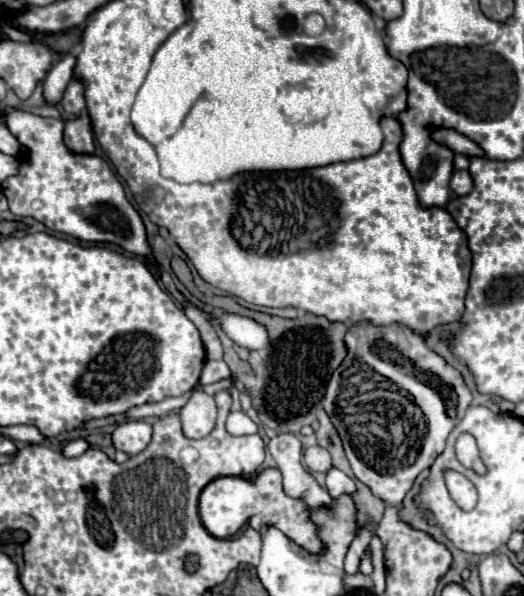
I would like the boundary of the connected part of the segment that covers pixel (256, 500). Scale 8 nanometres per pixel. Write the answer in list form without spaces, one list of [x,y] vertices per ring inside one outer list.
[[[265,469],[255,477],[255,481],[243,477],[219,477],[211,481],[199,497],[199,517],[205,529],[219,539],[227,539],[235,535],[241,527],[251,525],[253,529],[261,529],[261,525],[279,527],[289,539],[307,549],[309,553],[321,553],[323,545],[317,535],[317,527],[309,519],[307,505],[301,499],[287,497],[281,487],[281,473],[277,469]]]

